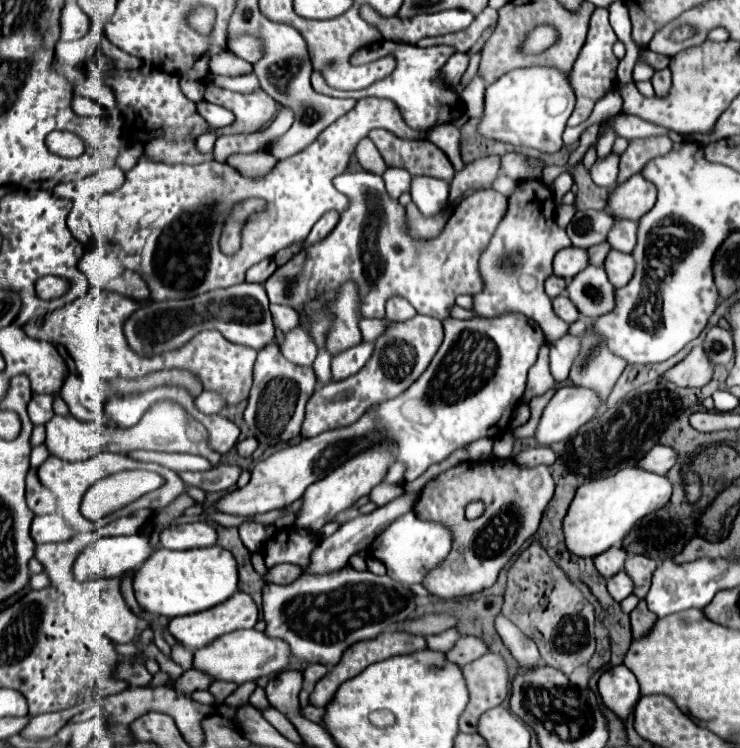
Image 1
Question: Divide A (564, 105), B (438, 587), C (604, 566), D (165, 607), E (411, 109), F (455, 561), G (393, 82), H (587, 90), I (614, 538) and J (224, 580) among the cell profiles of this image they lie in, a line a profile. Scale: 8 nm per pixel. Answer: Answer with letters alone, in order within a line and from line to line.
A
B F
C
D J
E G
H
I

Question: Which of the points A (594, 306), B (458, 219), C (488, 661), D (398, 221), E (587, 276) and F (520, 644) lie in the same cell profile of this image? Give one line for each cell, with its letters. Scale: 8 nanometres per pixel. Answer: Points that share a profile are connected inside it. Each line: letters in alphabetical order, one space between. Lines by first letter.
A E
B D
C
F

